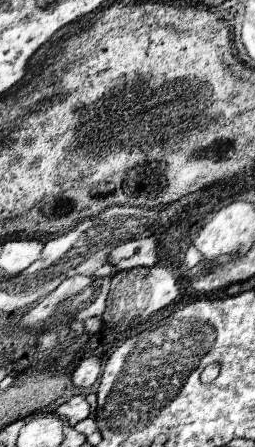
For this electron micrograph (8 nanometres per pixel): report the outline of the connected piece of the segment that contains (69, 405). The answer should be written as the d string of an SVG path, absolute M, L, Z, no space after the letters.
M77 395L77 397L71 397L69 401L61 403L55 409L55 413L61 415L61 417L67 417L71 425L77 425L79 421L83 421L83 419L89 417L89 403L87 403L85 395Z

